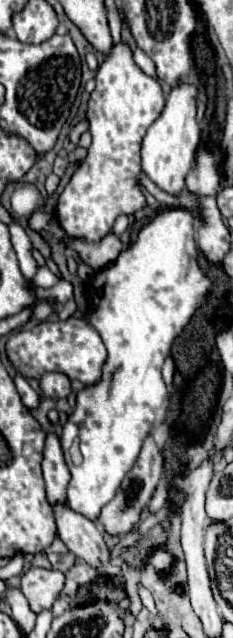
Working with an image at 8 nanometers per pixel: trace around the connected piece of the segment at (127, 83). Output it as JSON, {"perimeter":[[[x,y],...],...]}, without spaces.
{"perimeter":[[[116,43],[98,67],[96,89],[88,101],[92,145],[58,199],[56,217],[68,235],[98,241],[108,233],[118,215],[132,215],[146,205],[136,179],[140,171],[140,143],[164,105],[162,85],[134,63],[132,49],[126,43]]]}

